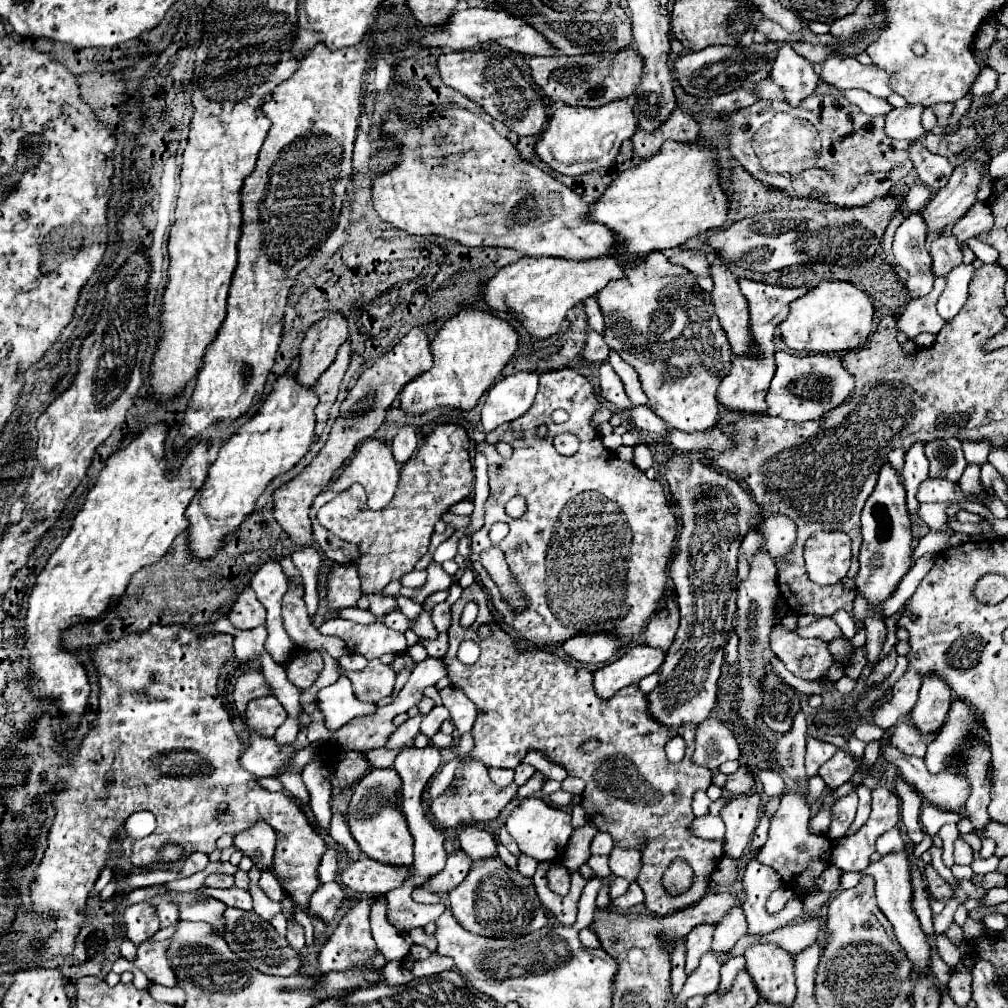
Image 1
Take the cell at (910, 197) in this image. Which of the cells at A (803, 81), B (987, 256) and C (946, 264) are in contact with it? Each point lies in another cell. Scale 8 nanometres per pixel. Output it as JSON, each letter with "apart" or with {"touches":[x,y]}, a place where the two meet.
{"A":"apart","B":"apart","C":"apart"}

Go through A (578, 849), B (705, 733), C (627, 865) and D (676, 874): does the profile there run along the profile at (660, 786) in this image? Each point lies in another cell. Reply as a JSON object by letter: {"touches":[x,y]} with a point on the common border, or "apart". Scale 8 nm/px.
{"A":{"touches":[594,825]},"B":{"touches":[694,750]},"C":{"touches":[640,853]},"D":{"touches":[666,870]}}

